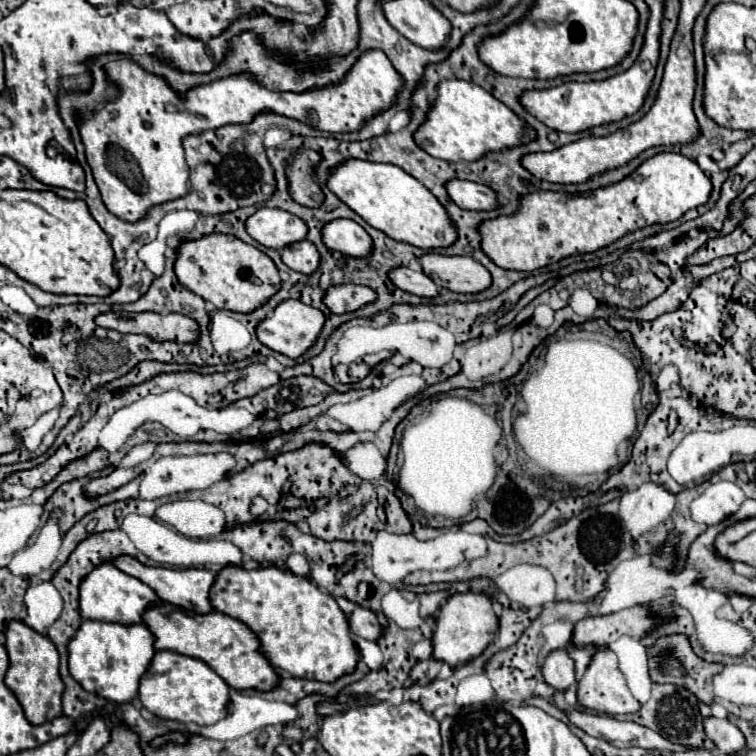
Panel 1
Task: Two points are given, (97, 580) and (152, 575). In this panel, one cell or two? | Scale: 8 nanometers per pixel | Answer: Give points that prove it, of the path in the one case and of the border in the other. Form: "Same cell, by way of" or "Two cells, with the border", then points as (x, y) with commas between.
Two cells, with the border (113, 563), (119, 570), (139, 578), (141, 582), (153, 588), (162, 602)

